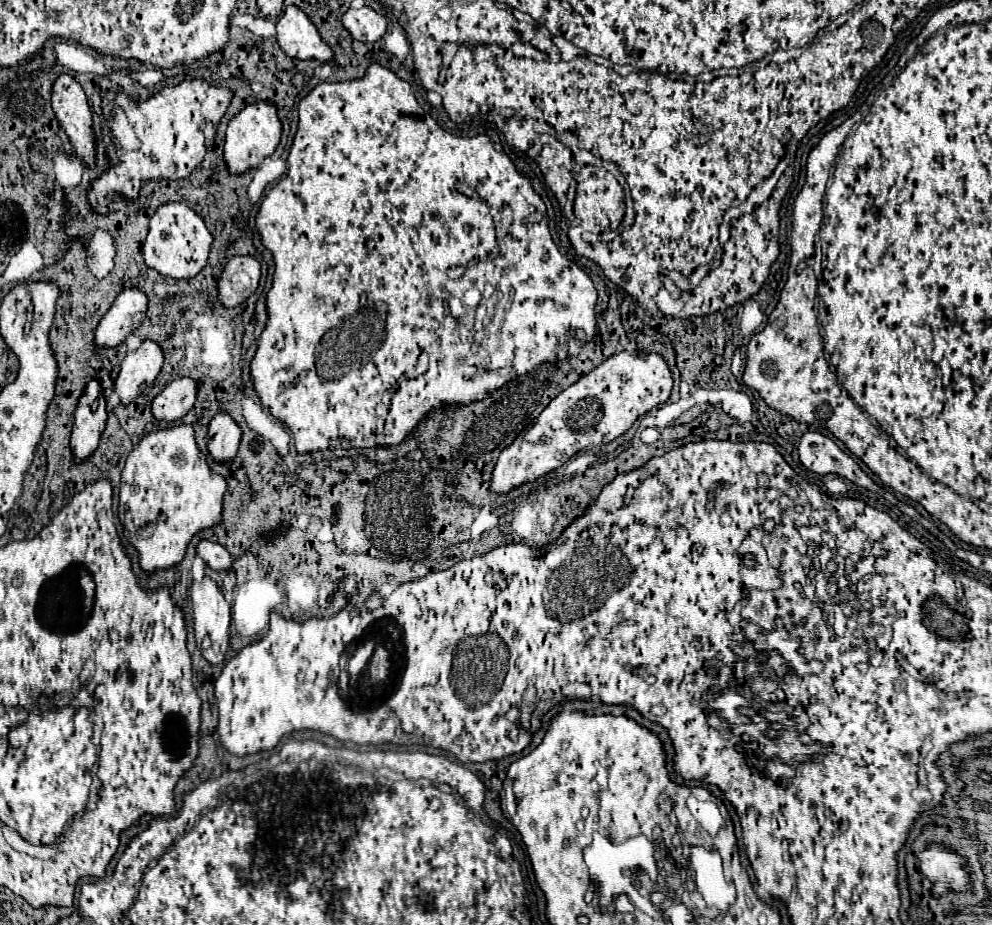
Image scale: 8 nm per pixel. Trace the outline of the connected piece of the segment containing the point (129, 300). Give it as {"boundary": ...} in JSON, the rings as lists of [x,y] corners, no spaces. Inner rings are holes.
{"boundary":[[[139,289],[121,291],[95,329],[93,339],[95,347],[107,349],[121,345],[125,337],[141,325],[145,311],[147,311],[147,295],[143,291]]]}

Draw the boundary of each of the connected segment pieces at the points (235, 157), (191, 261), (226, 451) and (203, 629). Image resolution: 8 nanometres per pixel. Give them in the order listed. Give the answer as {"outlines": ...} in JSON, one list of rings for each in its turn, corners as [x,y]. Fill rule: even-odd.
{"outlines":[[[[257,101],[247,105],[227,125],[225,147],[223,147],[223,159],[225,159],[227,171],[231,175],[243,175],[259,167],[265,157],[273,155],[275,147],[279,145],[279,139],[281,139],[281,121],[277,117],[275,105],[269,101]]],[[[165,203],[153,213],[149,221],[149,233],[143,243],[143,257],[151,269],[165,277],[191,279],[205,267],[211,243],[213,237],[209,229],[191,207],[185,203]]],[[[217,413],[207,429],[207,451],[217,463],[231,463],[241,441],[239,425],[227,415]]],[[[203,577],[203,581],[193,581],[191,609],[193,609],[193,629],[197,645],[201,645],[201,639],[209,635],[211,647],[203,651],[203,657],[211,665],[219,665],[225,657],[225,651],[229,649],[231,607],[213,579]]]]}

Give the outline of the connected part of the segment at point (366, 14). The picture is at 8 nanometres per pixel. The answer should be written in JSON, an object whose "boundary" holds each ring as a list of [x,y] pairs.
{"boundary":[[[371,7],[347,9],[341,21],[343,21],[343,27],[351,33],[351,37],[363,43],[379,41],[387,29],[385,19],[379,13],[375,13]]]}

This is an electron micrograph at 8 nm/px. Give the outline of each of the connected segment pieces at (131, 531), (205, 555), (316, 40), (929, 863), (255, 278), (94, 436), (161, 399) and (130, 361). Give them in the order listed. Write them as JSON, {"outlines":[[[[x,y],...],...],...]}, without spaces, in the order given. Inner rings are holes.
{"outlines":[[[[193,425],[149,433],[129,453],[121,473],[119,521],[139,553],[141,571],[175,567],[181,563],[191,537],[221,521],[221,499],[227,483],[207,467],[205,459],[195,445]]],[[[199,541],[195,553],[197,553],[197,557],[201,557],[205,561],[205,565],[209,565],[215,571],[227,571],[231,567],[231,557],[229,557],[227,549],[221,547],[219,543]]],[[[295,5],[277,19],[277,41],[285,55],[295,59],[319,59],[335,65],[331,47],[321,39],[317,27]]],[[[929,845],[927,851],[919,853],[921,873],[933,881],[933,895],[939,897],[947,889],[965,891],[969,887],[969,875],[961,869],[963,859],[957,853],[949,853],[939,845]]],[[[233,257],[225,265],[217,281],[217,297],[223,307],[237,307],[255,293],[261,277],[261,267],[253,257]]],[[[93,379],[85,387],[85,393],[75,411],[75,423],[71,433],[71,451],[75,463],[85,461],[97,449],[99,437],[105,429],[105,421],[107,421],[105,399],[99,397],[101,397],[101,387]]],[[[183,377],[169,383],[153,401],[151,413],[159,421],[177,421],[187,415],[197,397],[197,381]]],[[[143,341],[135,353],[127,353],[121,371],[115,379],[113,391],[123,405],[129,405],[155,381],[163,365],[163,351],[153,341]]]]}

